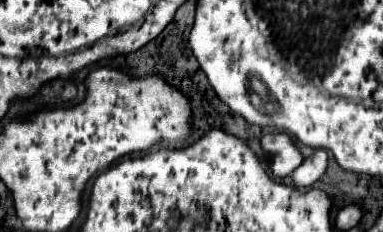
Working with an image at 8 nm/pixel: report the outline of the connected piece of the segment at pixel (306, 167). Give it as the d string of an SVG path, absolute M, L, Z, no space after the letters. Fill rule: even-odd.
M315 150L293 172L293 184L297 188L309 188L311 184L315 184L325 174L325 168L327 168L327 152L325 150Z

